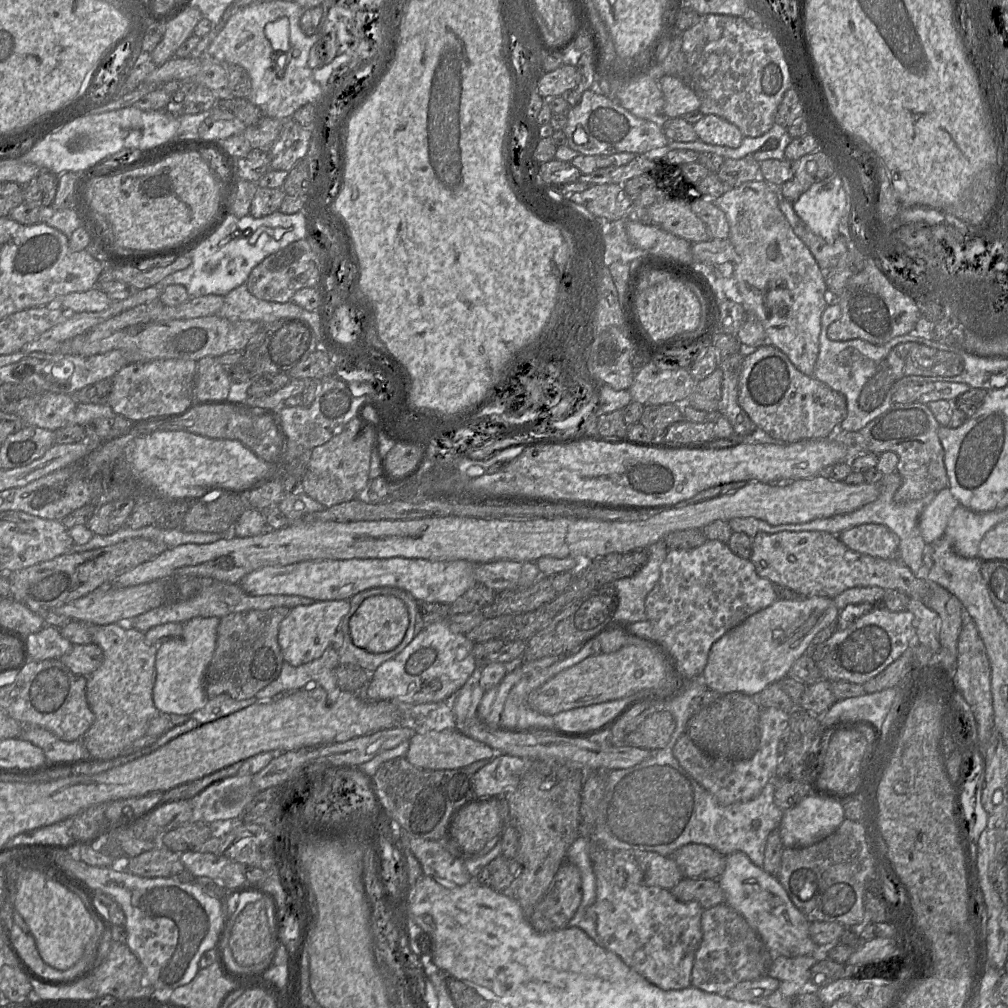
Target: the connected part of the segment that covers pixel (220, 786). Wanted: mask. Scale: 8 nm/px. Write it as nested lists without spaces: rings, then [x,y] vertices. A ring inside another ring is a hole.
[[[235,775],[209,785],[191,799],[190,822],[210,825],[216,821],[237,820],[257,794],[252,777]]]

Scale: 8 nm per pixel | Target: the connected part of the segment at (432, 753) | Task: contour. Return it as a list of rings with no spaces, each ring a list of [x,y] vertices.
[[[457,729],[437,730],[417,730],[415,735],[409,740],[409,749],[406,759],[412,765],[428,770],[453,770],[463,769],[468,765],[480,761],[491,760],[497,757],[498,753],[490,746],[477,741]]]

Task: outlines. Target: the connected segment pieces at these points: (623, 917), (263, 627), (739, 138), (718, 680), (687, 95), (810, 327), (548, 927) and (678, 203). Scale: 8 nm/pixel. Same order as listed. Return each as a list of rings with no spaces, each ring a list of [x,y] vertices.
[[[593,844],[590,857],[596,878],[596,898],[588,908],[587,916],[595,922],[599,943],[659,989],[689,987],[694,956],[702,938],[702,907],[696,902],[680,901],[664,888],[628,883],[623,875],[615,871],[613,853],[601,846]]]
[[[290,609],[249,610],[220,618],[216,647],[204,677],[207,698],[227,694],[236,700],[249,699],[279,676],[283,657],[277,634],[280,622]]]
[[[714,114],[703,115],[694,129],[701,141],[730,148],[739,147],[744,138],[735,125]]]
[[[809,596],[801,600],[778,598],[773,604],[749,616],[714,642],[702,673],[703,683],[709,689],[722,694],[741,692],[758,695],[768,685],[789,675],[792,665],[804,654],[816,634],[835,622],[839,612],[834,599],[829,597]]]
[[[666,74],[660,77],[658,84],[664,95],[664,117],[682,117],[686,113],[699,110],[700,97],[679,77]]]
[[[758,178],[730,187],[721,196],[710,200],[726,213],[730,223],[729,239],[739,254],[739,261],[734,263],[734,277],[746,312],[753,313],[762,323],[767,343],[777,346],[802,373],[812,376],[820,350],[822,314],[833,295],[828,287],[825,272],[808,246],[796,235],[780,209],[781,185],[769,184]]]
[[[565,860],[558,868],[548,890],[527,916],[533,929],[540,933],[567,927],[582,900],[579,869]]]
[[[690,197],[657,201],[648,208],[650,222],[690,243],[708,241],[710,232],[706,224],[691,210]]]

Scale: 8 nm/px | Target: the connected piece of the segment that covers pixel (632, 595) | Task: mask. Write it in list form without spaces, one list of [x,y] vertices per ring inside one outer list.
[[[664,540],[657,541],[647,548],[647,561],[634,575],[598,587],[614,588],[616,592],[612,626],[627,628],[632,623],[646,619],[645,599],[660,579],[661,564],[668,550]]]

